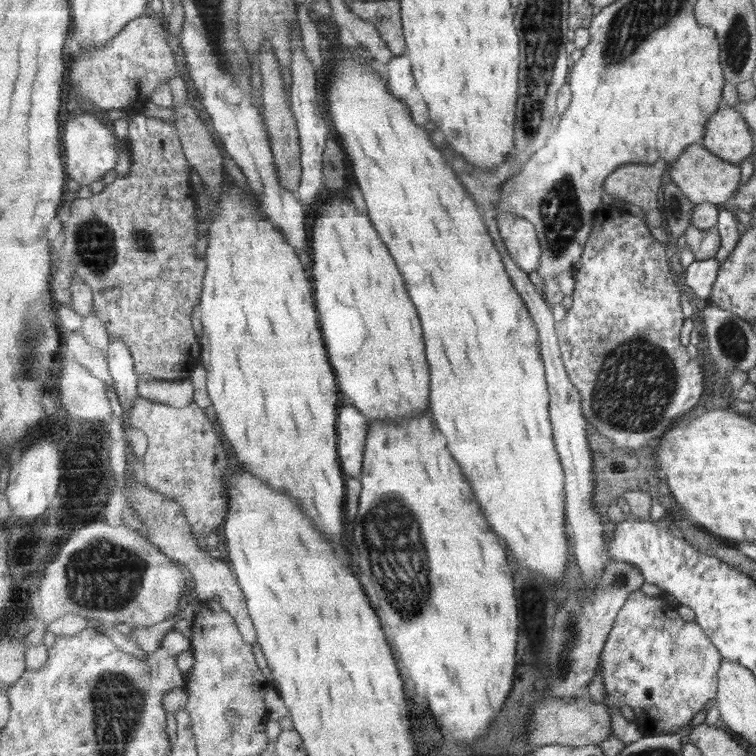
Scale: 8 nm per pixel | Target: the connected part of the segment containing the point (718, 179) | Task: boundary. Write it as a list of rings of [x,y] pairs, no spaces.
[[[700,143],[690,144],[671,165],[671,182],[679,186],[693,206],[703,202],[713,205],[721,204],[731,198],[739,185],[739,165],[731,164],[715,156],[714,153],[703,148]]]

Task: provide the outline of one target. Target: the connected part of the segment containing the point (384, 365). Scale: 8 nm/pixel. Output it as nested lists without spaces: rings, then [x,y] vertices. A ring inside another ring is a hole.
[[[327,196],[321,201],[324,204],[314,210],[314,223],[312,227],[312,244],[314,247],[314,275],[312,282],[315,283],[315,302],[319,308],[319,320],[322,321],[322,329],[324,339],[327,341],[327,350],[331,356],[331,364],[333,365],[335,374],[339,378],[339,386],[345,394],[345,398],[349,396],[355,405],[369,420],[385,420],[400,421],[401,419],[413,418],[417,414],[423,414],[425,410],[429,410],[429,394],[431,394],[429,364],[427,364],[427,356],[425,356],[425,342],[423,342],[423,328],[421,328],[421,320],[417,314],[415,304],[409,298],[409,292],[405,288],[405,280],[389,252],[389,248],[385,246],[385,242],[379,238],[379,232],[375,230],[375,225],[369,216],[361,214],[357,210],[357,206],[341,196],[333,196],[331,200],[327,200]]]

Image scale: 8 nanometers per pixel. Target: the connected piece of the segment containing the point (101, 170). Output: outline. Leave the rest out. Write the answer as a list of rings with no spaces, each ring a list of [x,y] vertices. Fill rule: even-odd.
[[[77,112],[75,120],[69,120],[63,133],[63,146],[67,155],[67,175],[79,184],[90,185],[95,181],[102,181],[103,176],[113,170],[118,163],[119,147],[125,147],[130,154],[126,139],[118,139],[113,131],[105,127],[103,121],[95,116],[85,116],[85,112]]]

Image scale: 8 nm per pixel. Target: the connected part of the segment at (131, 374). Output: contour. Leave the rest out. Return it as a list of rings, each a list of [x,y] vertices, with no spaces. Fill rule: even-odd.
[[[110,338],[110,343],[108,349],[106,350],[106,356],[110,361],[110,373],[114,377],[116,393],[118,394],[118,399],[122,405],[123,424],[121,425],[124,425],[126,434],[129,434],[124,435],[124,439],[125,441],[129,442],[130,446],[132,447],[132,443],[130,442],[130,433],[133,431],[133,428],[132,424],[130,423],[130,412],[134,410],[136,400],[139,396],[139,392],[137,392],[137,386],[139,386],[139,374],[135,370],[132,352],[129,350],[129,347],[126,345],[126,342],[124,342],[124,340],[121,340],[120,338]]]

